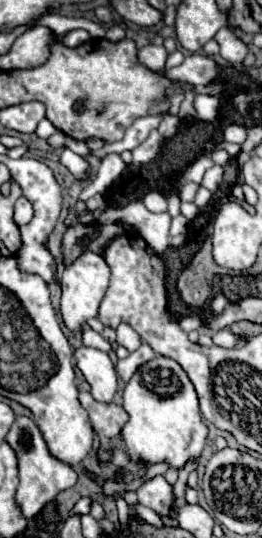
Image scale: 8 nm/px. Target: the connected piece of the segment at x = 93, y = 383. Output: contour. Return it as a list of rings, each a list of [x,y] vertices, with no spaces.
[[[78,348],[74,350],[74,362],[84,374],[86,382],[90,384],[90,394],[98,402],[112,402],[116,394],[118,376],[114,370],[114,364],[106,352],[94,350],[94,348]]]

